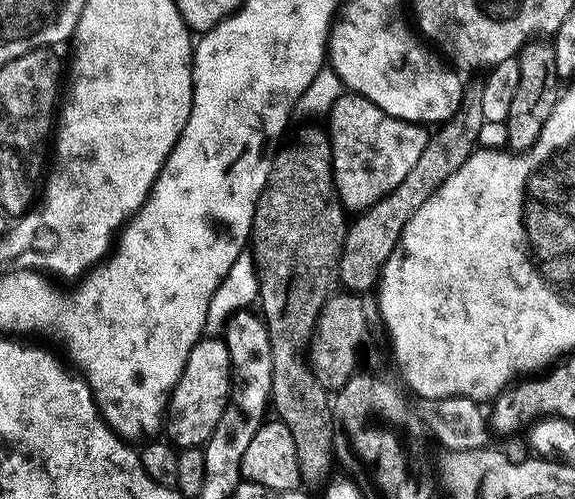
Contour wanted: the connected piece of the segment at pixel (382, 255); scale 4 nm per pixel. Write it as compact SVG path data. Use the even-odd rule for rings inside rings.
M482 84L468 85L464 91L464 97L460 101L460 110L451 118L439 126L437 133L433 132L428 138L428 145L422 151L422 159L414 163L410 175L394 187L394 191L387 193L378 203L374 203L369 209L357 212L356 217L351 218L344 235L344 246L340 252L338 266L338 281L345 290L356 295L364 295L367 289L375 290L380 280L380 270L384 268L386 259L394 251L396 244L400 242L400 232L406 227L406 223L454 175L454 171L477 148L476 140L480 132L486 129L486 122L482 115Z

